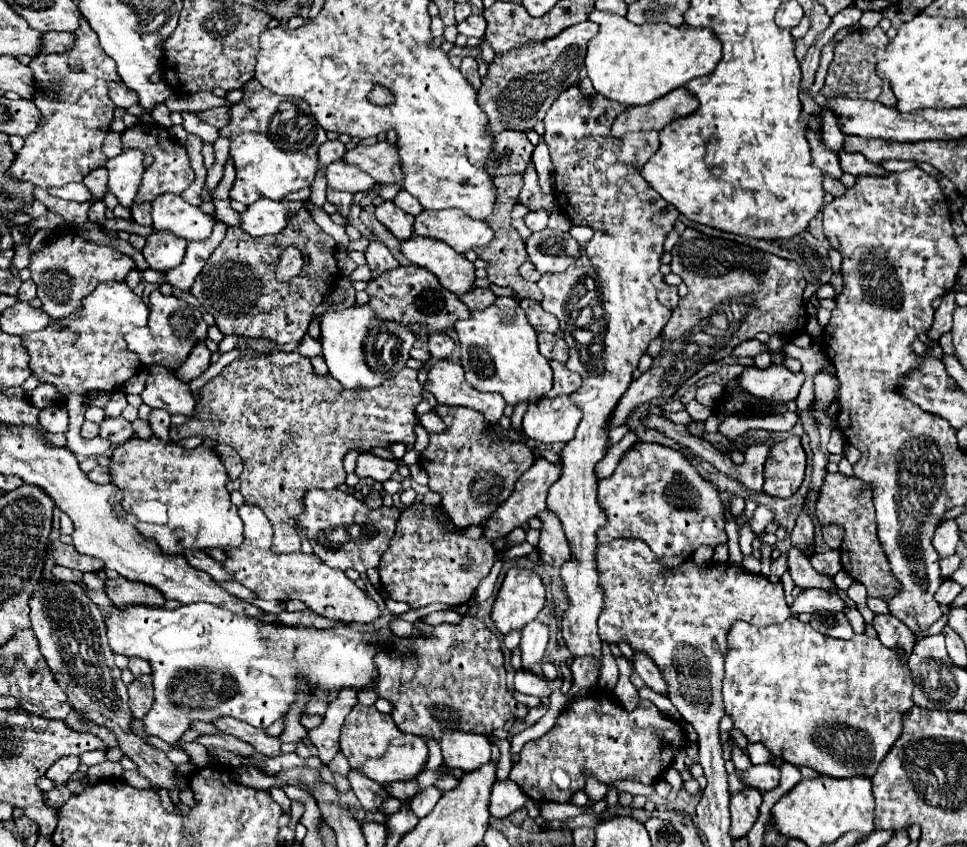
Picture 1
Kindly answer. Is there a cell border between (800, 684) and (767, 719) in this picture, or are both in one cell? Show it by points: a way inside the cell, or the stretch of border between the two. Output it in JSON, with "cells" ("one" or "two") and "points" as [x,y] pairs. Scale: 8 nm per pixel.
{"cells":"one","points":[[782,697]]}

